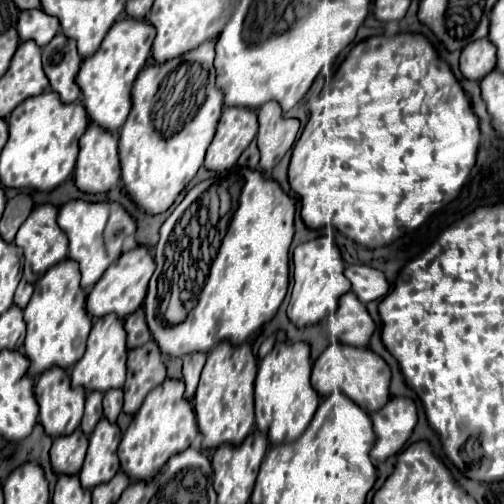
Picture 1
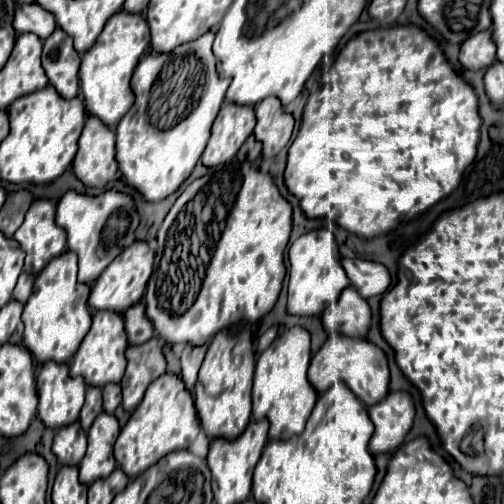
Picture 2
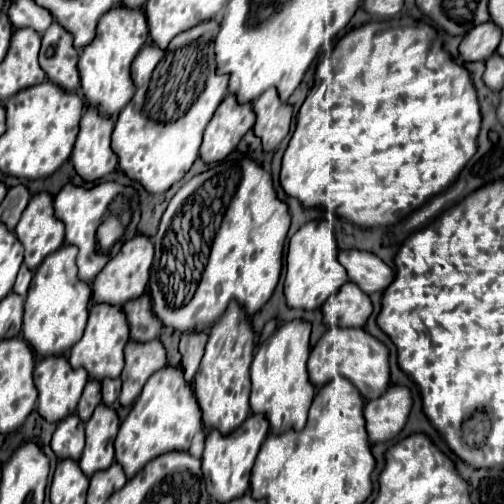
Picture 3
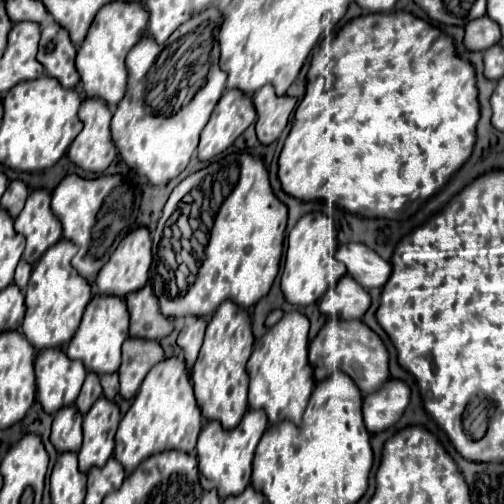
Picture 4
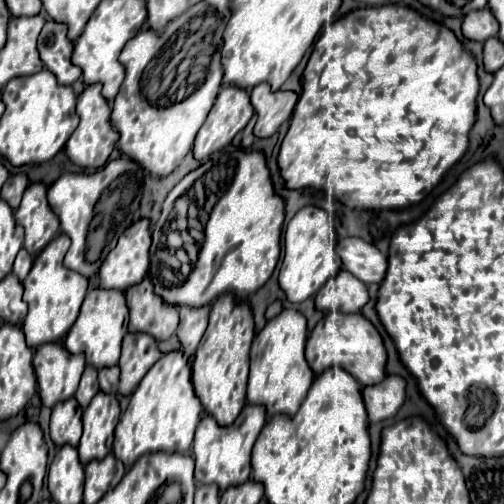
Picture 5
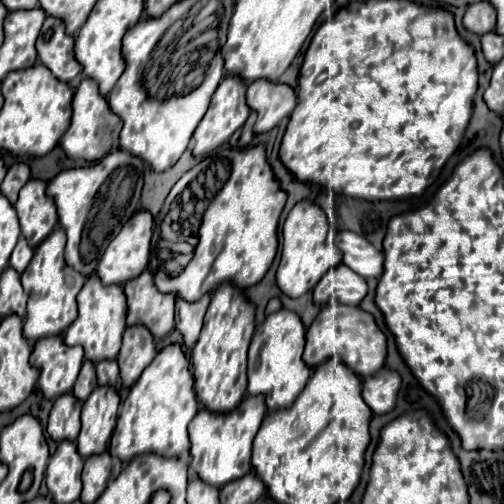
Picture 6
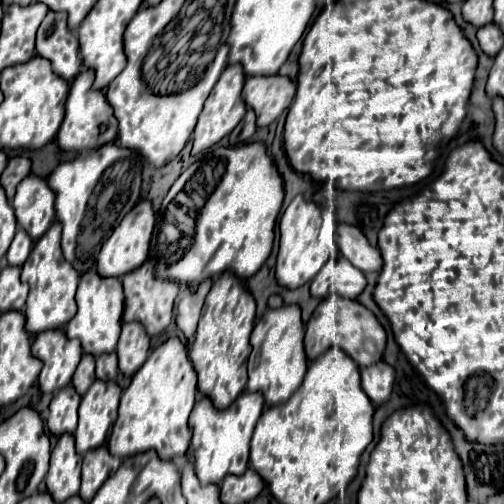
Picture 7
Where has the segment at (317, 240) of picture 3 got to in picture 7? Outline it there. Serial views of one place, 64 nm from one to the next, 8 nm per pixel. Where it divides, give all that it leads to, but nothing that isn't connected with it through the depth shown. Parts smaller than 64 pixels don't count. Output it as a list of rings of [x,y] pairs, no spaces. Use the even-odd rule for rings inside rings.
[[[296,196],[290,206],[284,210],[280,220],[280,252],[276,260],[276,280],[288,290],[296,290],[304,284],[310,284],[320,268],[328,262],[330,256],[322,254],[318,248],[318,230],[322,224],[320,208],[314,202],[308,202],[304,196]]]

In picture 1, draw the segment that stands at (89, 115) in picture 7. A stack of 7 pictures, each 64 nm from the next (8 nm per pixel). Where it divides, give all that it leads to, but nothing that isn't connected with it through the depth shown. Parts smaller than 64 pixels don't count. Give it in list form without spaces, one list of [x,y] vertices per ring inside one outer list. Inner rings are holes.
[[[94,122],[80,138],[80,156],[74,170],[78,190],[86,194],[106,194],[120,180],[118,134],[108,134]]]

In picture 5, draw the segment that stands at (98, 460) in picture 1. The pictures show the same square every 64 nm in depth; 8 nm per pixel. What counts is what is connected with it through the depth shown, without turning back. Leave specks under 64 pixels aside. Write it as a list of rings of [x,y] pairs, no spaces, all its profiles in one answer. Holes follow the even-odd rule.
[[[98,392],[82,414],[84,434],[78,444],[82,464],[88,464],[88,460],[102,460],[110,452],[108,440],[114,434],[118,418],[120,406],[116,396]]]

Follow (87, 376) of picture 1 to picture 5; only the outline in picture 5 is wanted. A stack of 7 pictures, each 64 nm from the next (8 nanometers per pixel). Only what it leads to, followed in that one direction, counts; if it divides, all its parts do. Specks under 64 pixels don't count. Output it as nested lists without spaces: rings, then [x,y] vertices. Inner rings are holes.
[[[90,286],[88,296],[80,308],[80,316],[72,326],[72,330],[68,332],[64,346],[70,354],[84,354],[86,364],[94,366],[96,370],[116,366],[120,358],[120,344],[126,334],[126,320],[128,320],[128,306],[124,292]]]

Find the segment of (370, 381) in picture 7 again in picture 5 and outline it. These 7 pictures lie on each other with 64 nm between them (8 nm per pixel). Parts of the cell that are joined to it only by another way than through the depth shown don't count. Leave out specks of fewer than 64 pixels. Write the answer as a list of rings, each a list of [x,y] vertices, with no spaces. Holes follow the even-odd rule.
[[[386,376],[380,384],[362,390],[368,422],[376,424],[392,418],[406,400],[406,382],[400,376]]]

